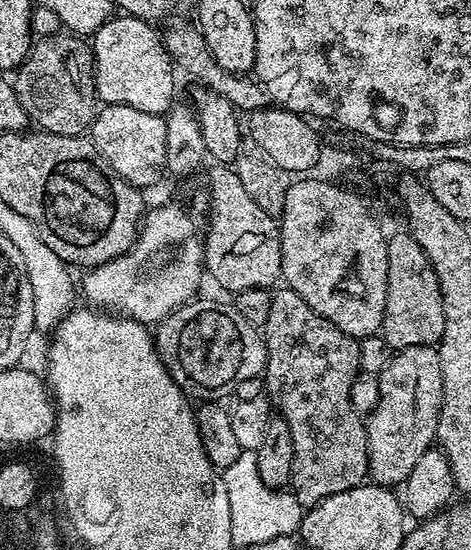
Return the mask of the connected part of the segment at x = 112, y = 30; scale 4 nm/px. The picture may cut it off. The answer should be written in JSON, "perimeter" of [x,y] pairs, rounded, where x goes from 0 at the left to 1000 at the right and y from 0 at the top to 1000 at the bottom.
{"perimeter":[[[238,29],[195,64],[200,151],[210,187],[227,193],[297,196],[297,204],[323,204],[340,209],[350,209],[372,191],[369,135],[374,136],[374,122],[361,111],[361,96],[352,91],[346,64],[338,56],[333,62],[327,55],[333,53],[301,33]]]}

